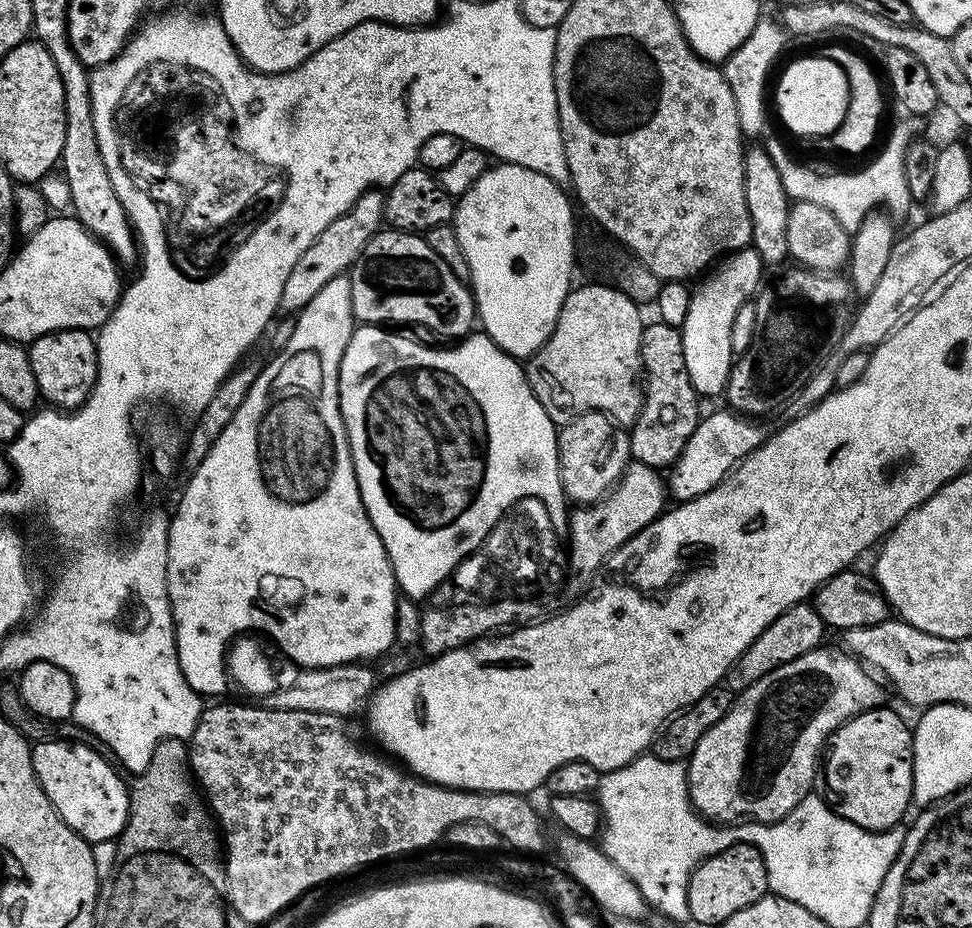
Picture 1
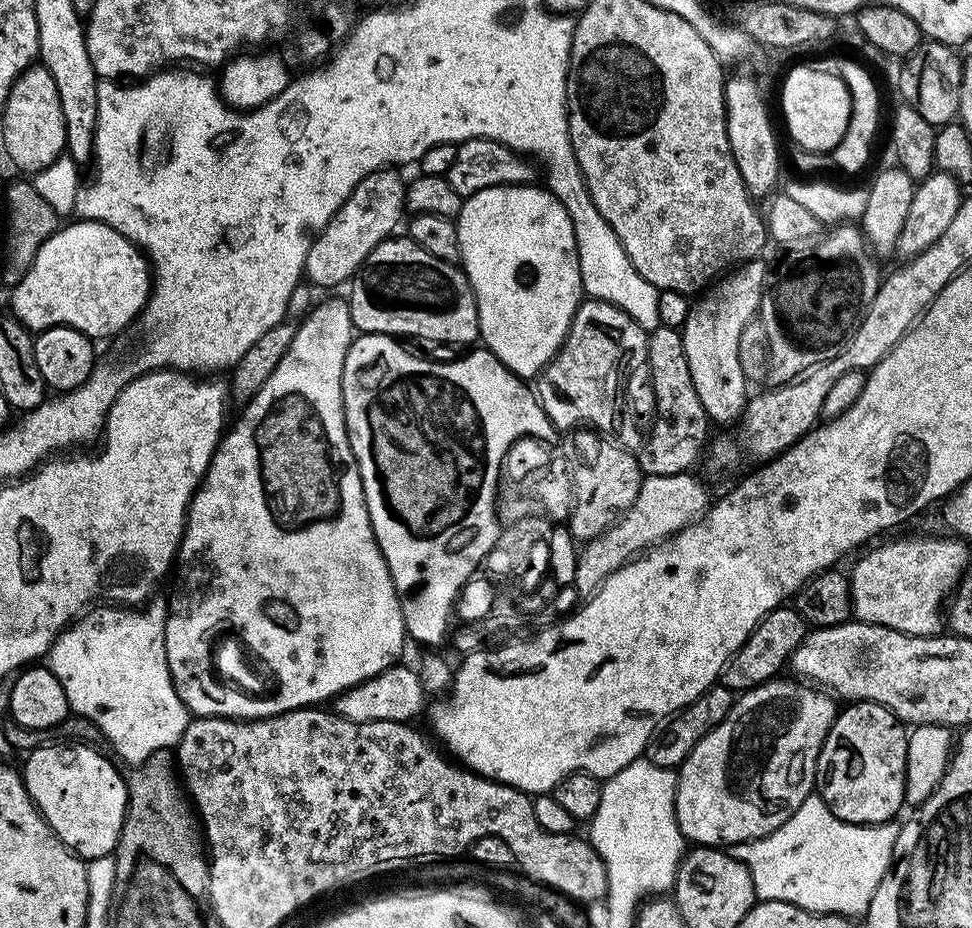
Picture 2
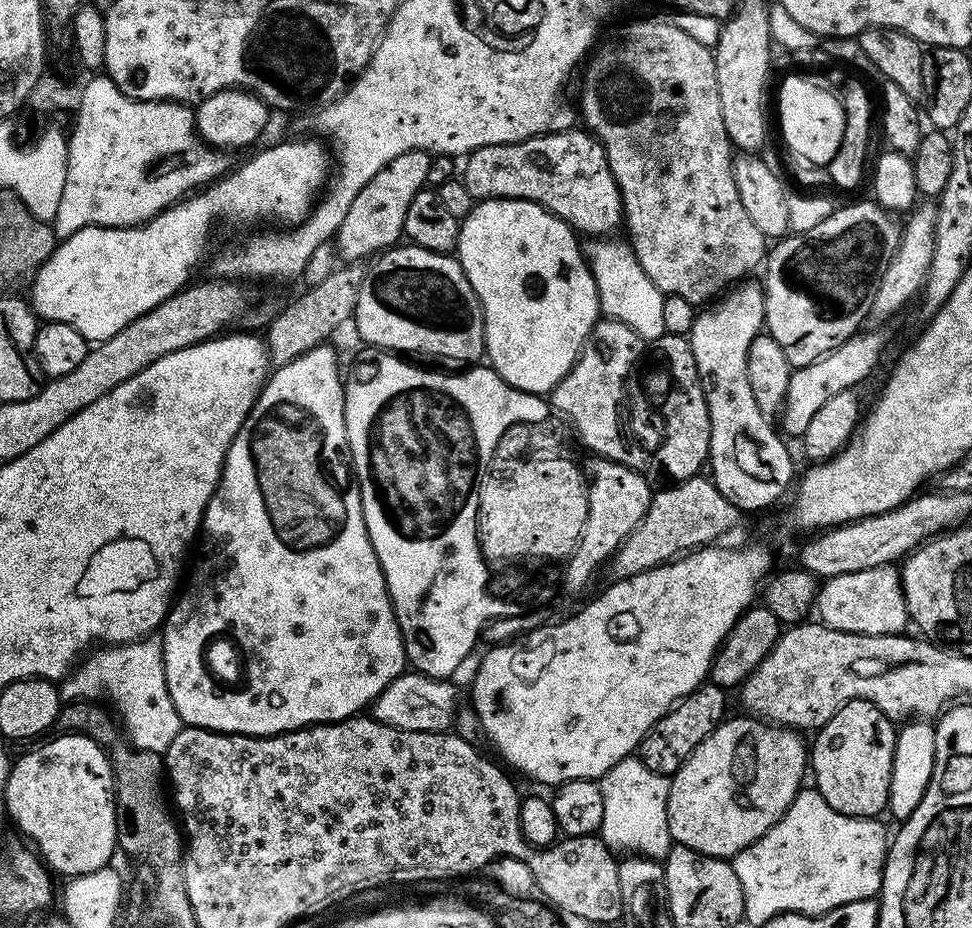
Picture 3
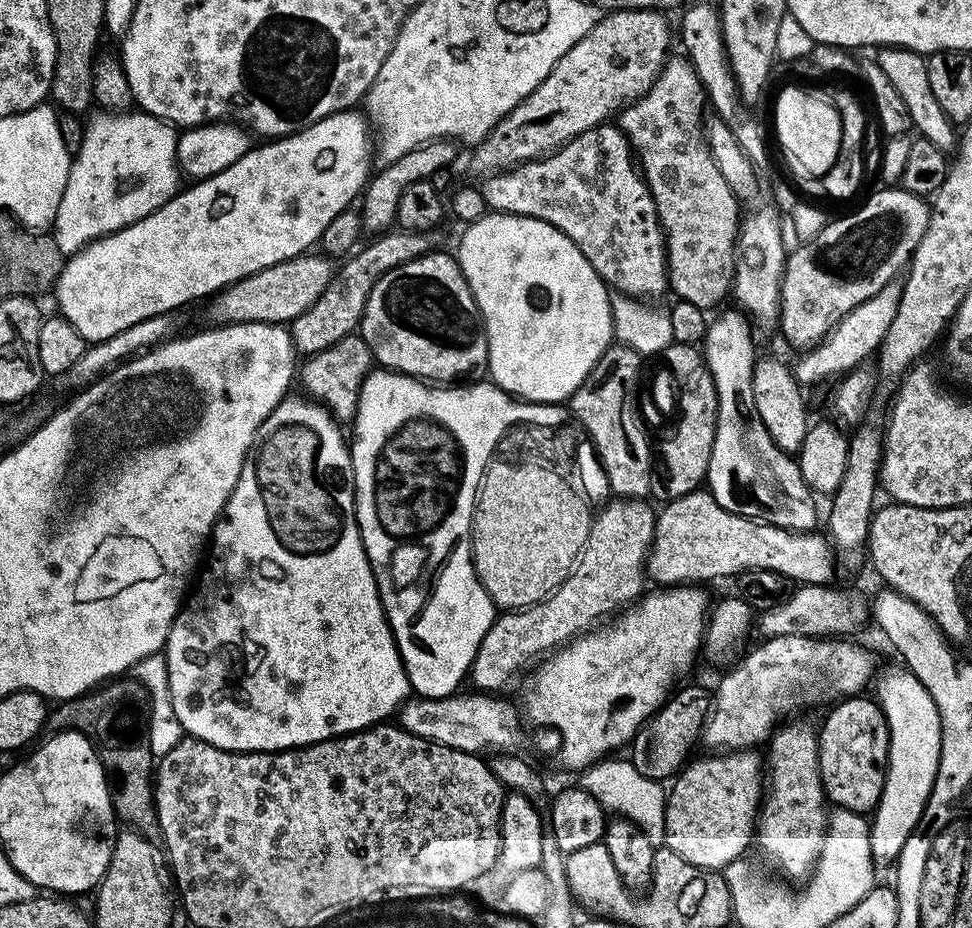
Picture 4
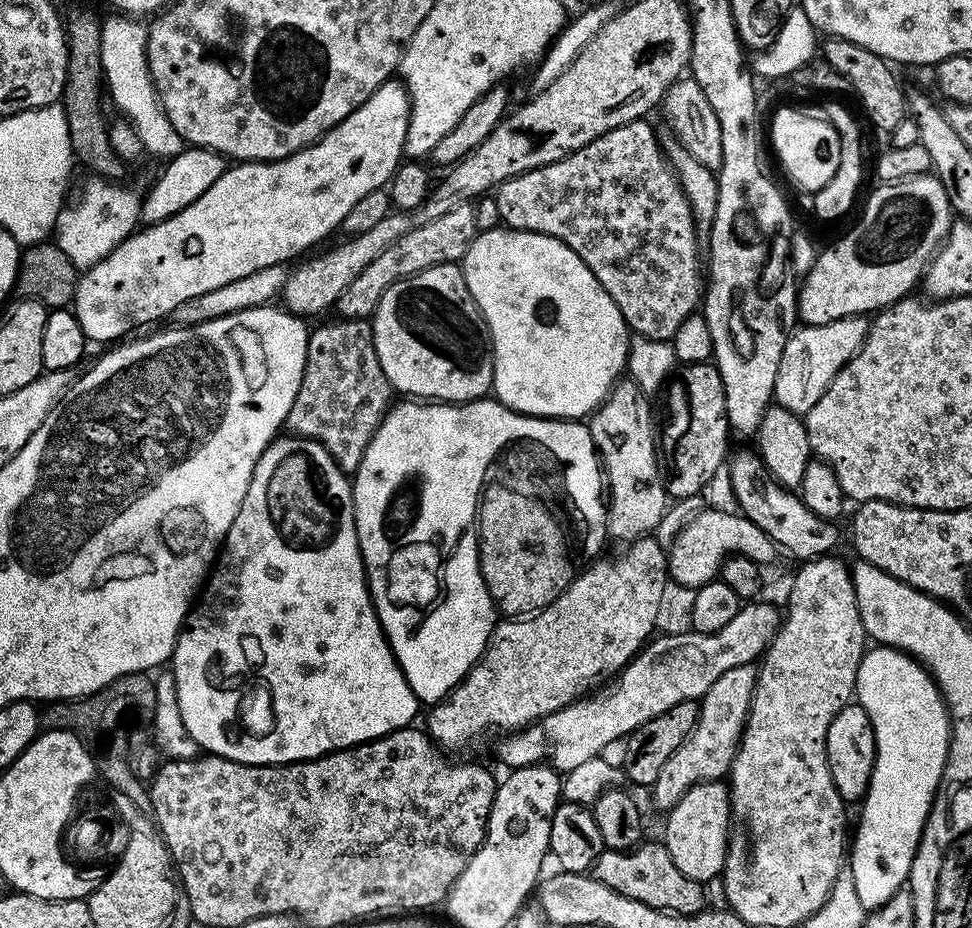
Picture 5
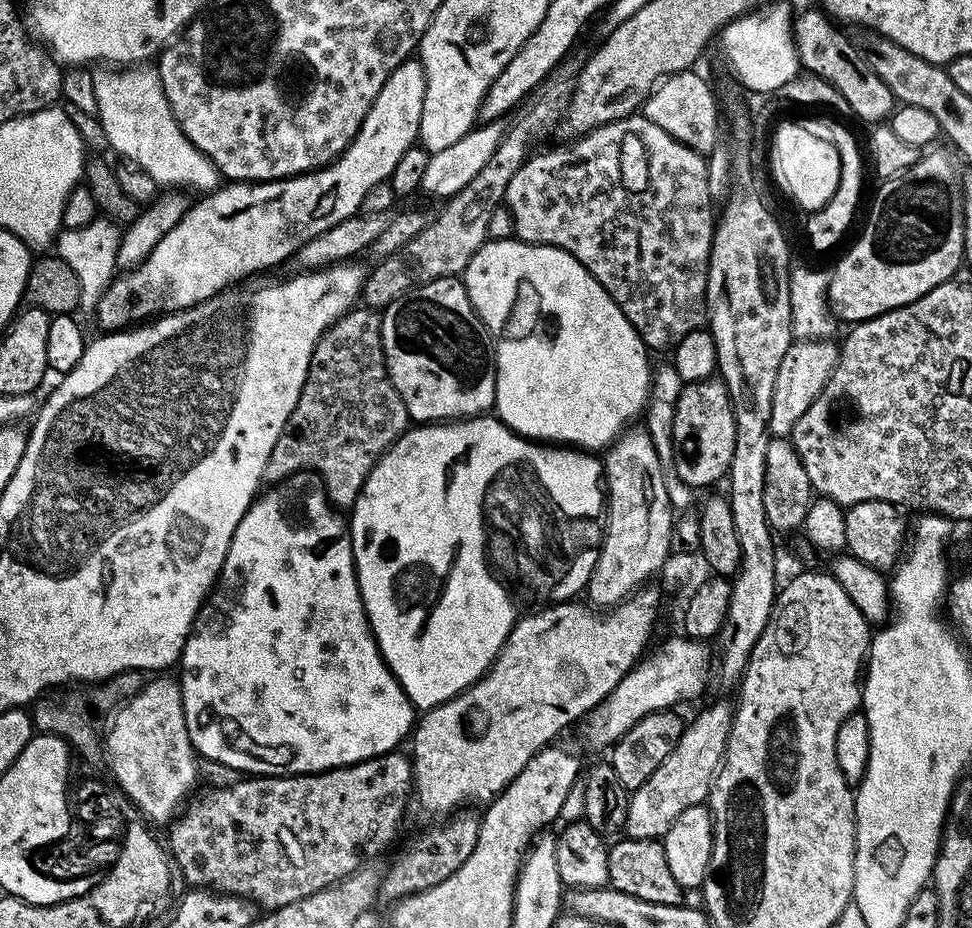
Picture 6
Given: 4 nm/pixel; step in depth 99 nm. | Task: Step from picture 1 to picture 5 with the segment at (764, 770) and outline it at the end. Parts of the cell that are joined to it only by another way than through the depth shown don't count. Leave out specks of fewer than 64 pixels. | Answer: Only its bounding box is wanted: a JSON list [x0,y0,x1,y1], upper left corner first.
[662,780,732,882]

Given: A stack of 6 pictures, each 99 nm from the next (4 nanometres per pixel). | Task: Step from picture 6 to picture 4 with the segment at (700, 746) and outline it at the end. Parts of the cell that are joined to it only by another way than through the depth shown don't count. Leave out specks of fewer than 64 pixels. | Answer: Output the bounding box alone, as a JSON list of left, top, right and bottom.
[702,636,876,749]

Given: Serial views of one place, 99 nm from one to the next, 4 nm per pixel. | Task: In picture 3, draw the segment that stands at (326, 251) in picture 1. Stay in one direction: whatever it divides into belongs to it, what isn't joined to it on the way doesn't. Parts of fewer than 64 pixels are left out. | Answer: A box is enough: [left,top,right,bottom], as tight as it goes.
[334,148,431,261]

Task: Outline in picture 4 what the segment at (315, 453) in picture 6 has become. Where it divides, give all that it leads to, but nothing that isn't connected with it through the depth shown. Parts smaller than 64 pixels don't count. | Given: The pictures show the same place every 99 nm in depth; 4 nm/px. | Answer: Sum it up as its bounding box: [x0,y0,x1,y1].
[298,334,373,421]

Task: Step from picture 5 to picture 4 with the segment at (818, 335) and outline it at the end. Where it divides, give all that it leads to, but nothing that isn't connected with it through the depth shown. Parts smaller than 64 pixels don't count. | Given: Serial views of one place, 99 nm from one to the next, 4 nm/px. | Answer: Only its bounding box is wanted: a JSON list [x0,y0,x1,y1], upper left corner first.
[794,279,903,386]

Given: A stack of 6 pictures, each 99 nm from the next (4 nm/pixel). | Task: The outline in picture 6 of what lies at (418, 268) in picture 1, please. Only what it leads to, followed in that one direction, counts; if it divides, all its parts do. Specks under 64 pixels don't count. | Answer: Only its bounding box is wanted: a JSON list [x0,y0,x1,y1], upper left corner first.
[380,276,496,424]

